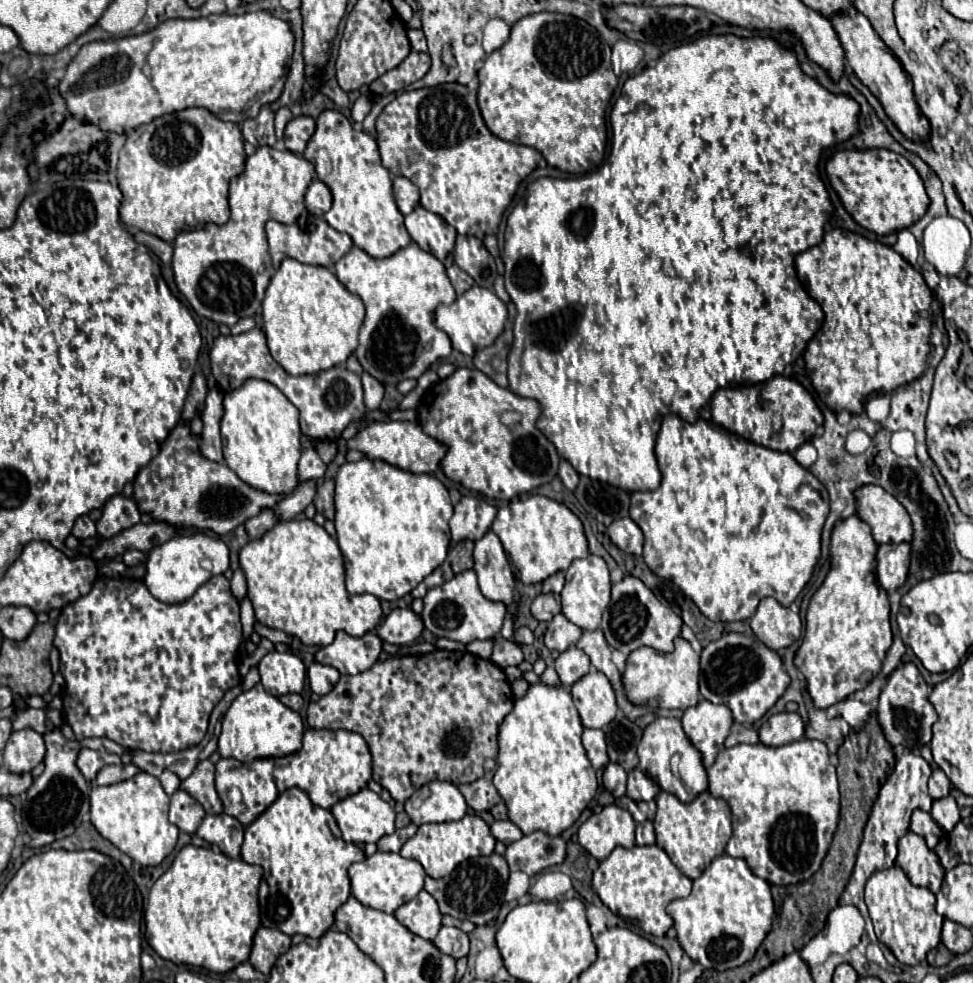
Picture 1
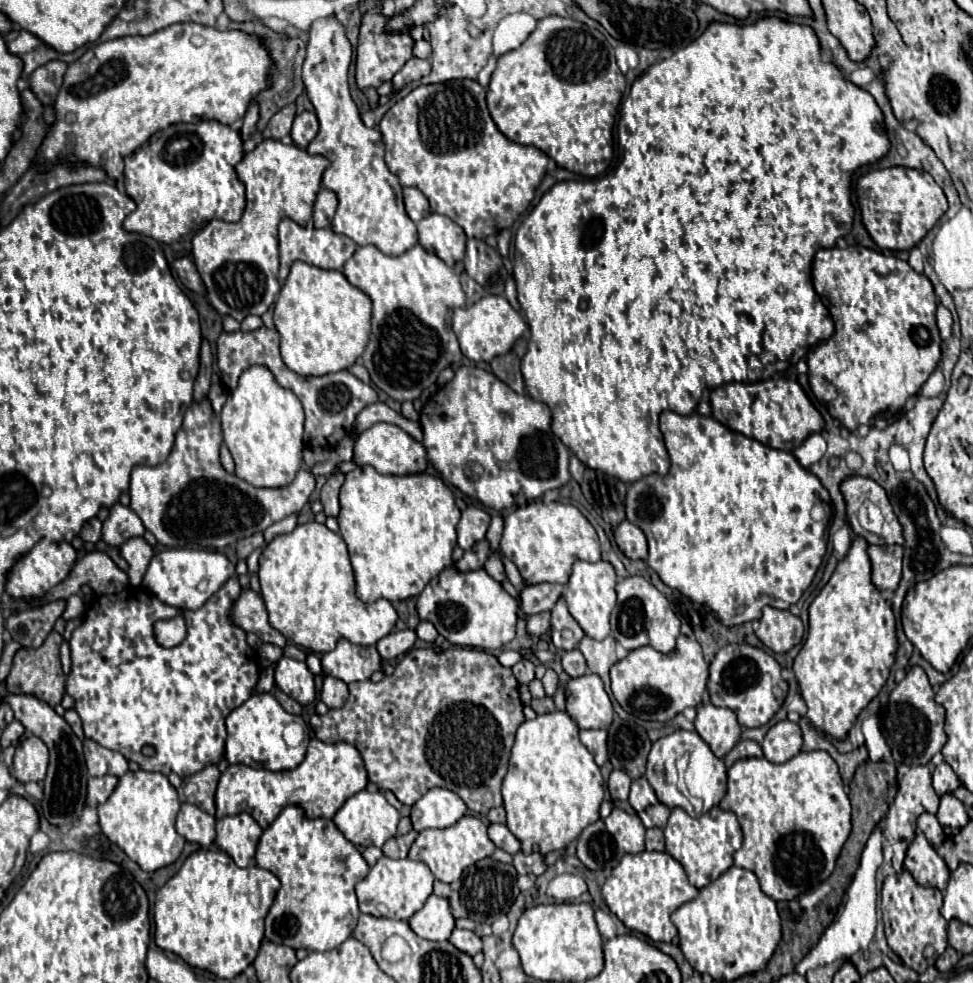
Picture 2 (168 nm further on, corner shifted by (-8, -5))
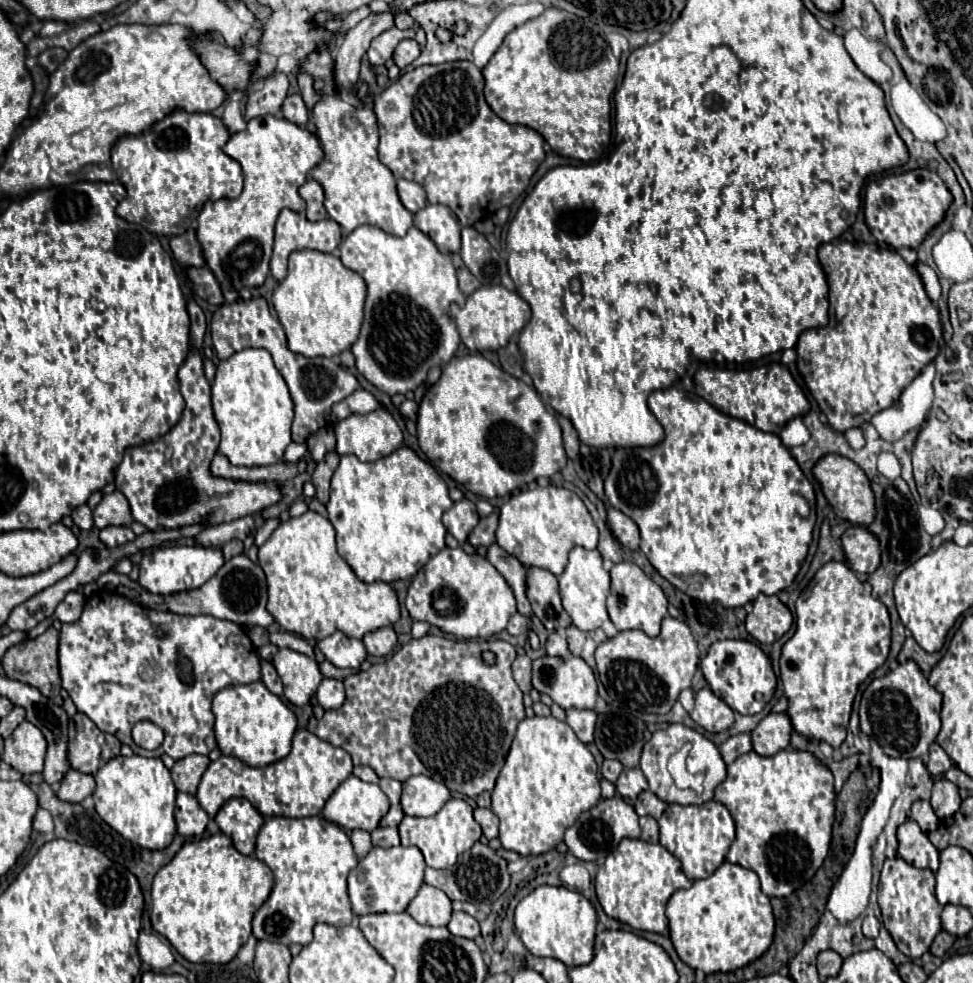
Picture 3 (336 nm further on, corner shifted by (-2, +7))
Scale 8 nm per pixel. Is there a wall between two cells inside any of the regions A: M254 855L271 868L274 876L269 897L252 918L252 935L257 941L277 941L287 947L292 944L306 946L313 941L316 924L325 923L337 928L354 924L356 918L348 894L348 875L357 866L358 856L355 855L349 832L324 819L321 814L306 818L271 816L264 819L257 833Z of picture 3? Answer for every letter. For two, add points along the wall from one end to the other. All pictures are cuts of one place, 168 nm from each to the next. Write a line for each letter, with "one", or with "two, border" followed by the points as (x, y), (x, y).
A: one

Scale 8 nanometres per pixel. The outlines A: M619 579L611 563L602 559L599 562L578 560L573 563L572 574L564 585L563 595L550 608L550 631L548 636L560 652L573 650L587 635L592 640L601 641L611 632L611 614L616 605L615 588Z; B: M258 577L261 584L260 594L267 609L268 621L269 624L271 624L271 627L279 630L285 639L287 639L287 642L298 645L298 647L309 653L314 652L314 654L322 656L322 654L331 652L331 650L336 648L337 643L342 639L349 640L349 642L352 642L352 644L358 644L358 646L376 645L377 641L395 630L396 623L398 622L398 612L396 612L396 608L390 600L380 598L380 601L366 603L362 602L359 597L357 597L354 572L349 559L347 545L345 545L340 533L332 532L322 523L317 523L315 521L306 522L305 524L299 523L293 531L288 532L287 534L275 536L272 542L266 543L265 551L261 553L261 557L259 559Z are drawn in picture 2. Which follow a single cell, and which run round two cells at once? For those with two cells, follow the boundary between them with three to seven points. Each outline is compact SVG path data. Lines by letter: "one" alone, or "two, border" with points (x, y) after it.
A: two, border (562, 596), (568, 613), (585, 635)
B: one

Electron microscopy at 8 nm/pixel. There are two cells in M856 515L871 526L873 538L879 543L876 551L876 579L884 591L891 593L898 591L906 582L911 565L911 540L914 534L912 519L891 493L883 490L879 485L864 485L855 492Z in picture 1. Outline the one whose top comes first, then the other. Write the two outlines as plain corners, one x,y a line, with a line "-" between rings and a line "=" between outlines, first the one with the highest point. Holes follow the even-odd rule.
864,485
855,492
856,515
871,526
873,538
879,545
911,542
912,519
891,493
879,485
=
910,542
879,545
876,551
876,579
884,591
898,591
906,582
911,565

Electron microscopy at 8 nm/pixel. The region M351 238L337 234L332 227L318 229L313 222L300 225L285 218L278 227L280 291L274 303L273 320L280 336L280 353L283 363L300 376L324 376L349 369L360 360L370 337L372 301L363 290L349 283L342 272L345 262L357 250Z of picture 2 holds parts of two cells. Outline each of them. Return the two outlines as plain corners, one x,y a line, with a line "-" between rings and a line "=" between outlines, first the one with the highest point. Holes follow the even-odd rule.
285,218
278,227
278,249
280,252
278,280
281,284
284,283
291,271
291,265
295,261
307,262
307,264
318,268
342,271
343,265
353,256
357,248
358,244
355,244
351,238
337,234
332,227
318,229
315,228
313,222
308,225
300,225
293,222
291,218
=
295,261
274,303
283,363
300,376
324,376
349,369
360,360
370,337
372,301
339,270

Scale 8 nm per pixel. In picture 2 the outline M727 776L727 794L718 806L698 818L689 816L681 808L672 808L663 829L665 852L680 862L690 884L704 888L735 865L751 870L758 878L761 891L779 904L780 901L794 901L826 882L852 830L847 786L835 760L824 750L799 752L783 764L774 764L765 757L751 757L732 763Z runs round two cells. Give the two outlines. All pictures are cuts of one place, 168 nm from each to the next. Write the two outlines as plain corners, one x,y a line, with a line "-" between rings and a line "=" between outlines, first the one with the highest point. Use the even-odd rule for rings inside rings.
824,750
799,752
783,764
774,764
765,757
751,757
732,763
727,776
727,794
718,806
737,816
743,834
741,849
733,854
734,865
751,870
758,878
761,891
778,904
794,901
826,882
834,872
836,860
852,830
847,786
835,760
=
719,806
698,818
689,816
681,808
672,808
664,832
665,852
685,869
692,886
701,889
715,882
721,874
734,865
733,854
741,849
743,834
737,816

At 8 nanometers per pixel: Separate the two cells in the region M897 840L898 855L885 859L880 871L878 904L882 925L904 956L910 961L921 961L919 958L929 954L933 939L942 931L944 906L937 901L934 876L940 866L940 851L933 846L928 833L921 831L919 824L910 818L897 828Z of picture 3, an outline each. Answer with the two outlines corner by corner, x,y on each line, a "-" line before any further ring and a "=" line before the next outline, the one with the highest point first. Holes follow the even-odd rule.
909,818
897,828
897,840
898,855
907,864
937,872
940,866
940,851
933,846
928,833
921,831
915,820
=
899,855
894,858
885,859
885,863
881,869
881,877
879,880
878,904
881,908
882,925
893,938
893,942
904,956
910,961
921,961
923,954
929,954
931,943
936,938
937,934
942,931
941,914
944,906
937,901
936,898
936,878
934,872
929,868
917,868
907,864

